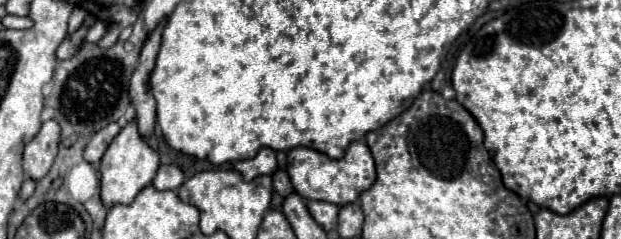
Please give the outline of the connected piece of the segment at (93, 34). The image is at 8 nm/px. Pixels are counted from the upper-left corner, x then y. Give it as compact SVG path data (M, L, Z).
M97 18L97 22L89 28L85 40L87 40L89 44L93 44L93 42L97 42L99 38L103 38L103 36L107 34L107 30L109 30L109 24L107 24L105 20L99 20L99 18Z

